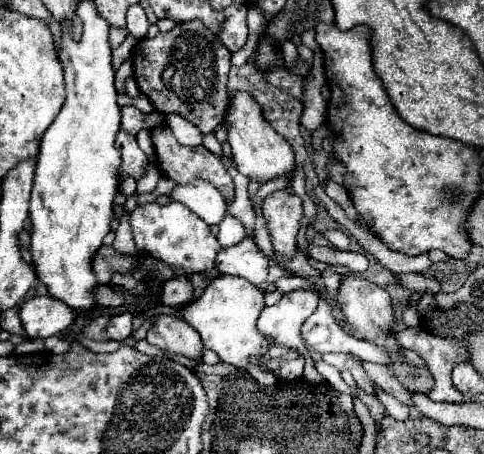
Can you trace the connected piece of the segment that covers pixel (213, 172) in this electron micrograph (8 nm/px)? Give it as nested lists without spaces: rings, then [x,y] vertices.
[[[156,125],[152,131],[150,131],[150,137],[152,137],[152,143],[154,143],[154,149],[156,149],[156,159],[158,159],[158,169],[164,177],[184,185],[186,181],[194,181],[194,179],[202,179],[202,181],[210,181],[220,193],[222,197],[232,199],[234,197],[234,183],[230,179],[230,175],[226,173],[220,157],[216,157],[214,153],[210,153],[206,147],[184,147],[180,145],[170,127],[168,125]]]

